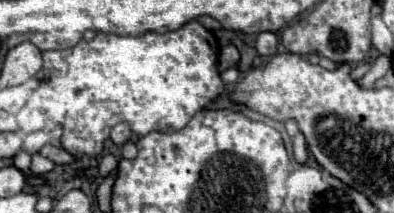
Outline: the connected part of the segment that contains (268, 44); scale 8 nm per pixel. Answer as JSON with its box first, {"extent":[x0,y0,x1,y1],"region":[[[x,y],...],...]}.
{"extent":[256,32,276,56],"region":[[[260,32],[256,38],[256,50],[260,56],[274,56],[276,54],[276,34],[274,32]]]}

